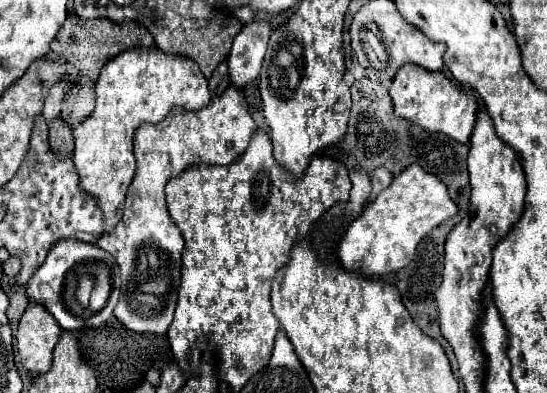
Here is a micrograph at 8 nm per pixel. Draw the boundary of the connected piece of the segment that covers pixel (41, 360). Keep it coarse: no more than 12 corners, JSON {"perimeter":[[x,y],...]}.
{"perimeter":[[30,302],[16,332],[30,374],[50,370],[62,328]]}

